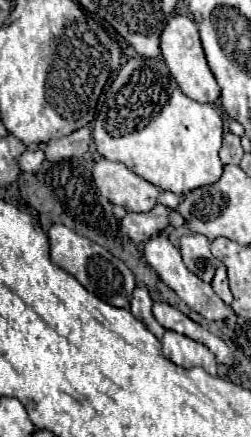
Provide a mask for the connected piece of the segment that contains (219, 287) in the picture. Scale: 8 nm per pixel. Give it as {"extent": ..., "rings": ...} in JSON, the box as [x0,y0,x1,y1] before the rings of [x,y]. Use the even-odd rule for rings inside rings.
{"extent":[211,265,233,305],"rings":[[[223,265],[217,267],[217,273],[215,273],[213,281],[211,281],[211,287],[227,305],[231,305],[233,297],[231,297],[231,289],[229,289],[229,283],[227,283],[227,271],[225,271]]]}

